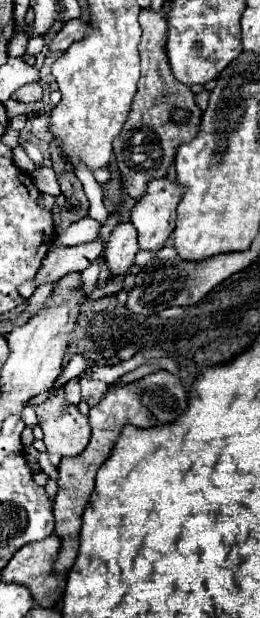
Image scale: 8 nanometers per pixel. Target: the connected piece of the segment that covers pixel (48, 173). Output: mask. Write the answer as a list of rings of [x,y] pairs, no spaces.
[[[37,167],[37,171],[35,171],[31,177],[33,177],[35,185],[39,187],[39,191],[49,193],[49,195],[53,195],[53,197],[57,197],[57,195],[61,193],[59,183],[57,183],[57,179],[55,179],[55,171],[53,171],[51,167],[41,167],[41,169]]]

